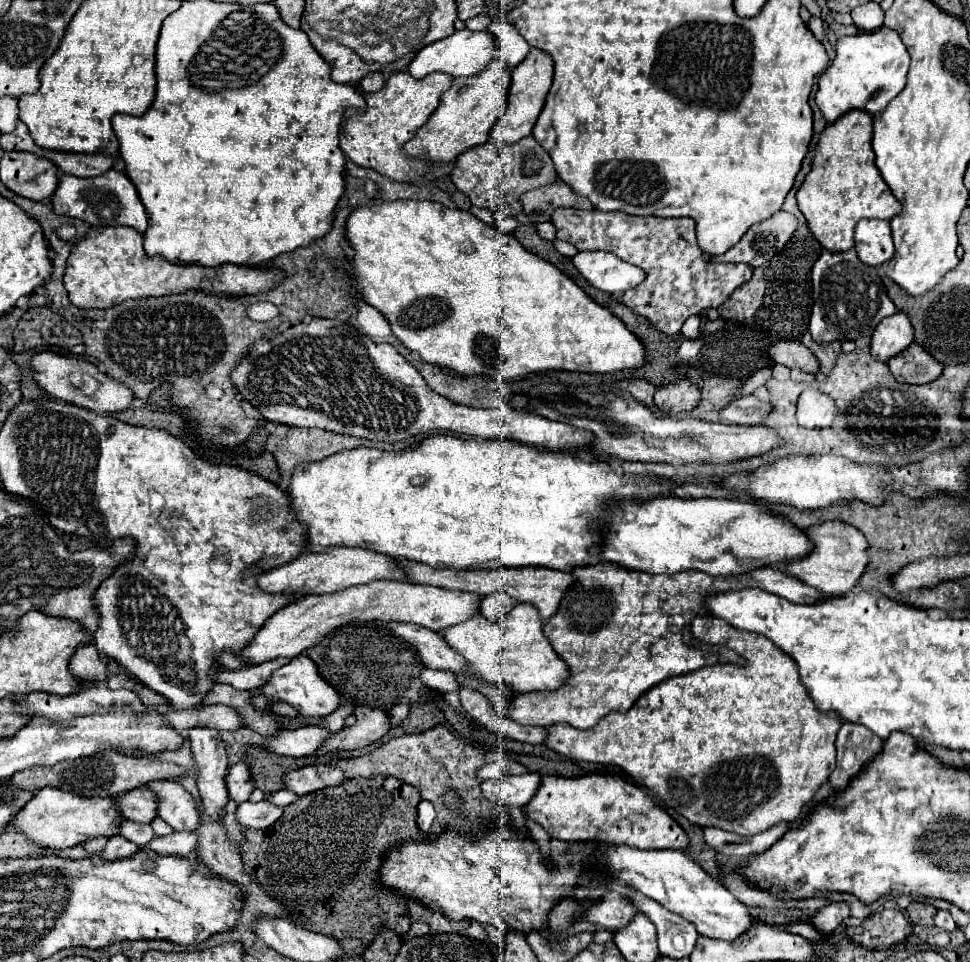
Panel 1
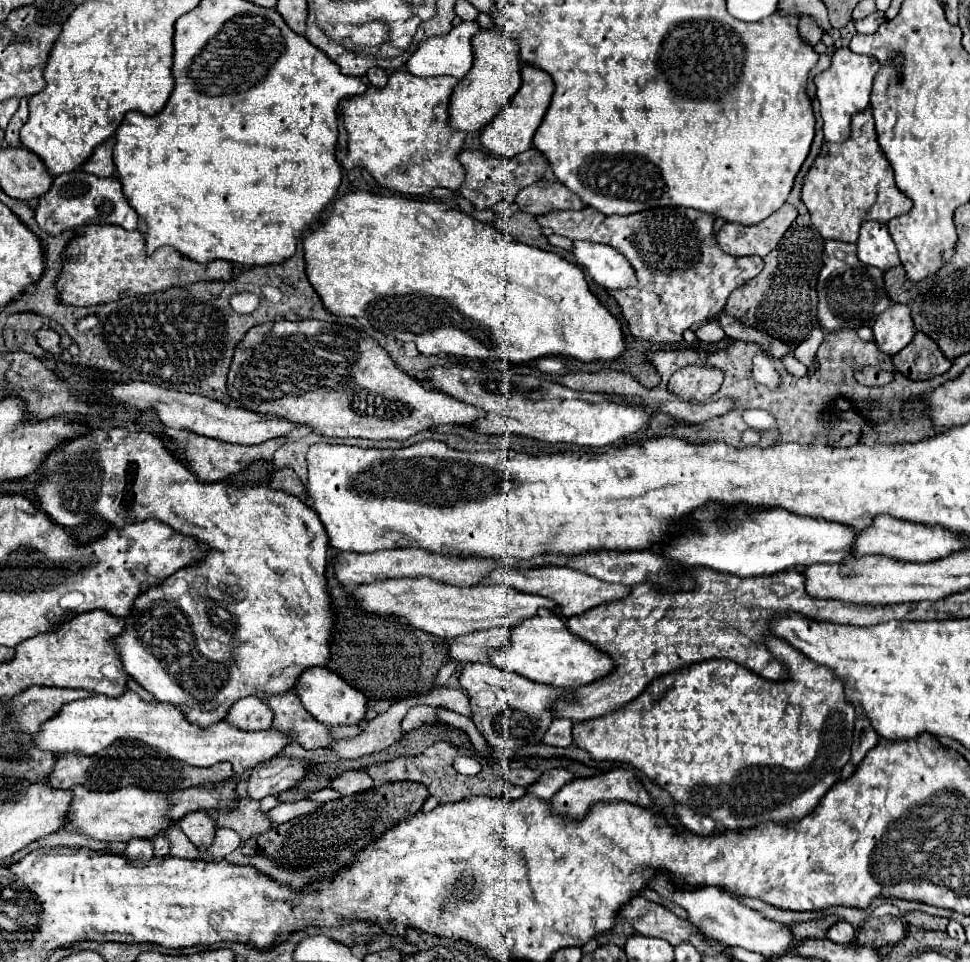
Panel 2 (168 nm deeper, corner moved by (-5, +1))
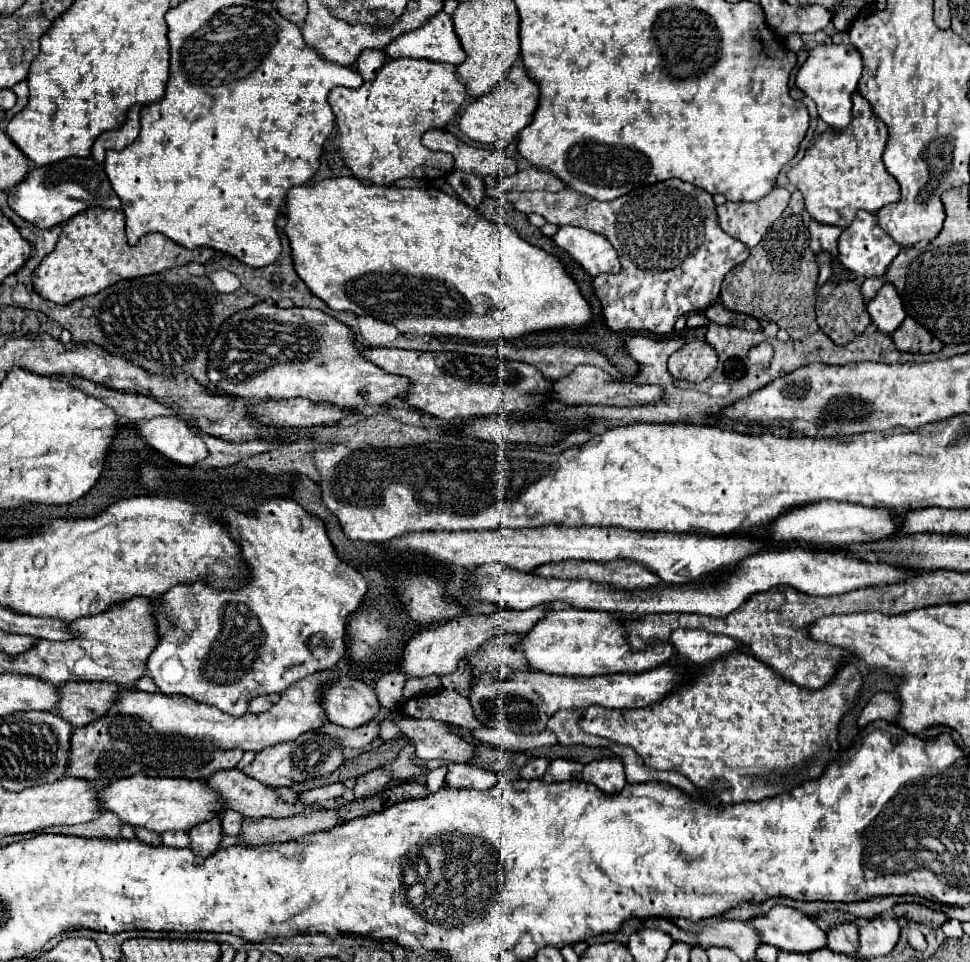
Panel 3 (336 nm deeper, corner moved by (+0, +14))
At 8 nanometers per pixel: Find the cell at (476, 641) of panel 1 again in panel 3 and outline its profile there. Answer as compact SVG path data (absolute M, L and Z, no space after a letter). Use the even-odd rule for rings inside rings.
M552 608L540 618L534 628L514 644L522 652L532 670L560 676L608 676L608 674L640 674L662 666L672 658L670 642L652 642L646 650L634 652L622 632L622 622L612 612L590 612L576 608Z

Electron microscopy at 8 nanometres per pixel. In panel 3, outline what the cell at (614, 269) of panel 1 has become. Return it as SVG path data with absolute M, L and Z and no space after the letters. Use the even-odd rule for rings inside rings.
M562 226L554 234L554 242L560 248L564 248L592 276L598 276L604 272L618 274L622 270L618 262L618 252L600 234L594 234L576 226Z

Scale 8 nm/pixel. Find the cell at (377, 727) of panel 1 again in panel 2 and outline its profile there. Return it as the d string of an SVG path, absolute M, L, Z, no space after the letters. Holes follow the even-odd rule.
M417 705L417 707L411 707L409 713L405 715L401 727L403 727L403 733L409 733L421 725L437 725L439 723L439 717L437 717L437 709L435 707L427 707L427 705Z

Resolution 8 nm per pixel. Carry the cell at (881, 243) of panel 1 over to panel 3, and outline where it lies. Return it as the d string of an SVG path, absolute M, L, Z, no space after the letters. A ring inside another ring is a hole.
M858 212L854 222L844 228L840 240L838 240L838 262L842 262L842 266L850 272L854 272L856 276L864 276L864 278L870 278L870 276L878 276L882 278L884 272L886 272L886 266L898 256L900 252L900 246L878 226L876 222L876 214L870 214L870 212Z

